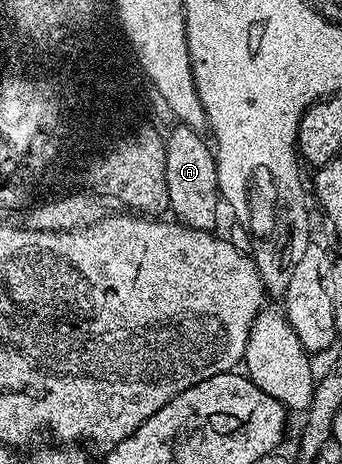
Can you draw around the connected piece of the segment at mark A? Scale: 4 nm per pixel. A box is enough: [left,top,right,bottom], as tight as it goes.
[163,123,222,230]

